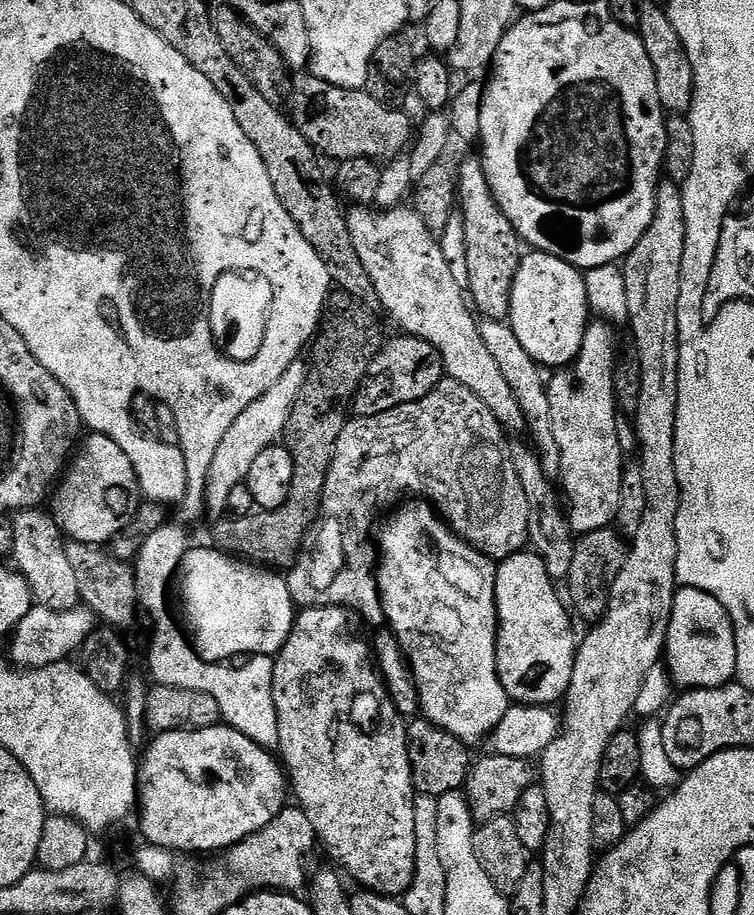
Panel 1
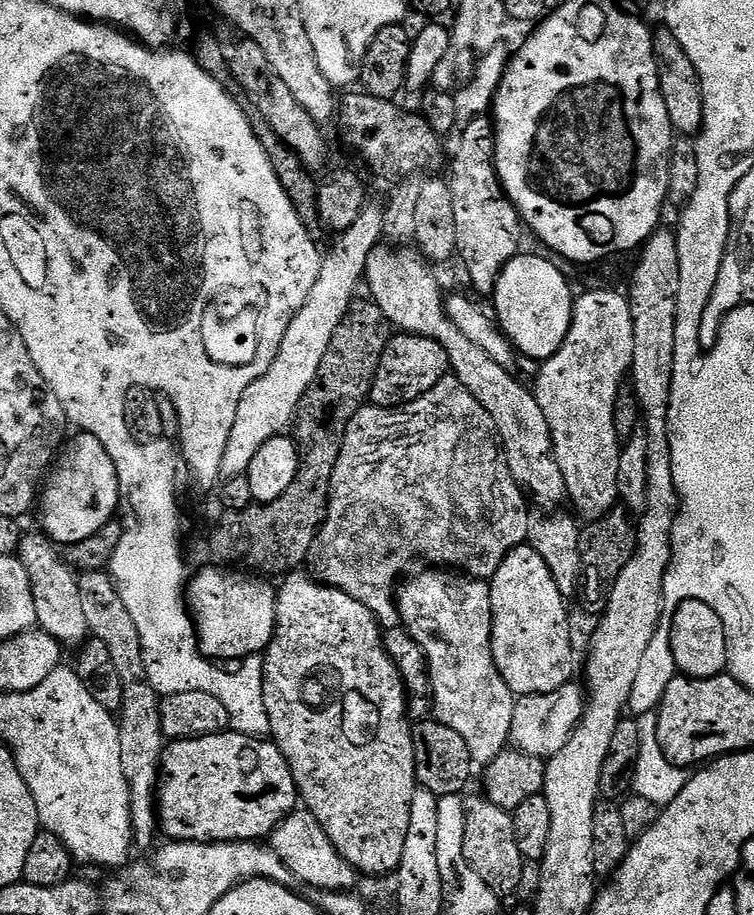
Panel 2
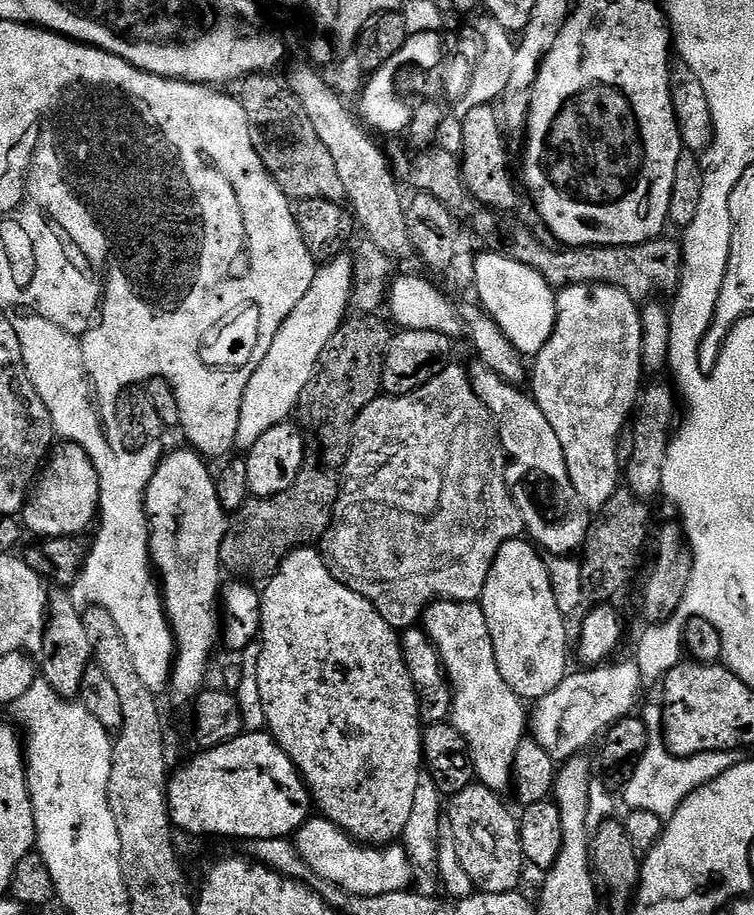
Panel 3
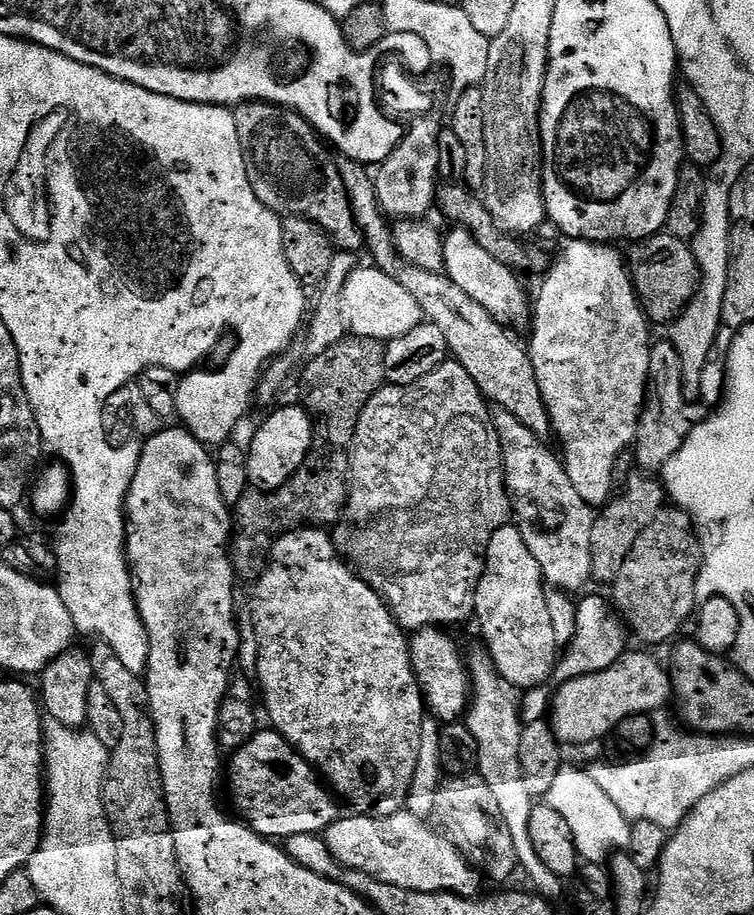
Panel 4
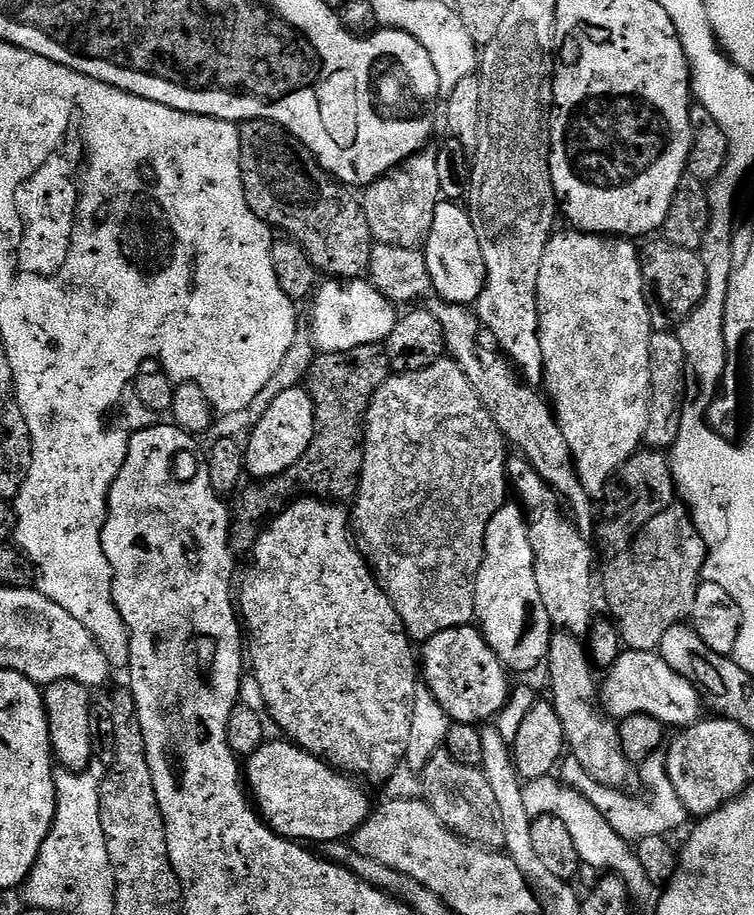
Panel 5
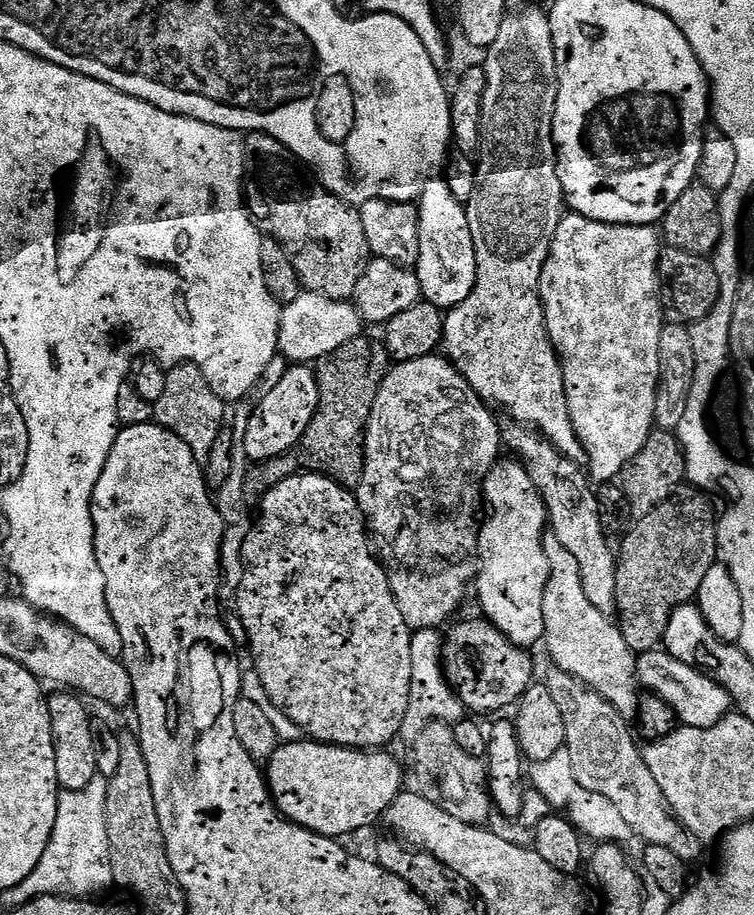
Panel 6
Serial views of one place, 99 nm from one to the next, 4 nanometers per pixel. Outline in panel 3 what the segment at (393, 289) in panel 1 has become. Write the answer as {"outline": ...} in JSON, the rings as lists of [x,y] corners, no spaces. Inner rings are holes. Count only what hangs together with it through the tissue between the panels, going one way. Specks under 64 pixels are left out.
{"outline":[[[473,364],[470,368],[472,389],[496,421],[500,447],[506,457],[504,477],[508,492],[522,514],[527,539],[537,549],[554,556],[575,553],[575,548],[576,551],[583,549],[588,536],[590,512],[582,498],[578,498],[574,482],[570,482],[570,470],[566,470],[566,454],[562,454],[558,434],[554,434],[546,414],[542,414],[538,402],[523,387],[506,382],[485,364]]]}

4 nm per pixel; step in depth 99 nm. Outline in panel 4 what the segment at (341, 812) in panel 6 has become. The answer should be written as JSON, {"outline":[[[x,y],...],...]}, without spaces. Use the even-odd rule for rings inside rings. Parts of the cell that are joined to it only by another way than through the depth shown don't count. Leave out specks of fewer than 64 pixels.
{"outline":[[[264,730],[256,731],[241,748],[235,749],[235,751],[231,753],[232,761],[230,761],[229,764],[227,761],[226,764],[226,788],[228,784],[229,790],[232,791],[232,800],[236,803],[237,810],[244,812],[244,816],[242,815],[243,823],[247,824],[249,828],[254,829],[258,835],[265,838],[283,838],[293,836],[294,834],[322,834],[338,818],[338,811],[336,812],[337,797],[325,787],[316,769],[313,768],[312,765],[307,764],[294,748],[289,746],[274,730],[267,731],[268,732],[264,732]]]}

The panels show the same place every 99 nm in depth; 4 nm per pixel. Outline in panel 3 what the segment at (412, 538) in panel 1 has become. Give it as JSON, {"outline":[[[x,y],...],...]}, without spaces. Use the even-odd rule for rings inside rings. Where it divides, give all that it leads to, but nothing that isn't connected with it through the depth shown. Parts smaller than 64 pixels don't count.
{"outline":[[[438,600],[434,604],[428,605],[424,609],[422,617],[422,628],[427,633],[429,639],[435,645],[437,654],[440,656],[440,661],[443,664],[443,670],[447,673],[448,681],[452,689],[452,708],[450,715],[450,723],[458,730],[458,734],[462,734],[462,738],[466,738],[468,749],[470,750],[470,758],[472,759],[472,771],[475,779],[479,783],[484,784],[497,794],[503,793],[503,788],[506,789],[512,783],[512,767],[514,766],[514,754],[518,750],[518,746],[526,738],[526,708],[520,697],[514,694],[514,690],[510,690],[510,686],[506,686],[506,678],[502,678],[502,674],[498,671],[498,662],[494,658],[494,646],[490,642],[490,632],[486,626],[486,614],[476,602],[457,602],[454,600]]]}

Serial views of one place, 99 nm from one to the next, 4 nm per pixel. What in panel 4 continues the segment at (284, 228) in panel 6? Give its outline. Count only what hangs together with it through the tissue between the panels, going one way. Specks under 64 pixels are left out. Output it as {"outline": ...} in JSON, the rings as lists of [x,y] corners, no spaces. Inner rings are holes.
{"outline":[[[248,100],[245,104],[235,105],[232,117],[234,126],[238,126],[238,142],[242,142],[242,154],[248,167],[250,186],[254,194],[258,194],[258,202],[262,202],[281,217],[301,216],[314,222],[330,237],[339,251],[359,253],[365,247],[364,236],[356,225],[352,203],[342,182],[337,161],[332,161],[333,153],[322,143],[316,129],[291,108],[267,104],[264,100]]]}

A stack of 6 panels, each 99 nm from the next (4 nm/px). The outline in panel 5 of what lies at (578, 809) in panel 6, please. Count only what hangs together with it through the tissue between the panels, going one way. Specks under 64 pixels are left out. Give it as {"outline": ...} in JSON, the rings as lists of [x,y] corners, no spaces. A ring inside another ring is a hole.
{"outline":[[[657,754],[644,761],[638,768],[638,780],[648,787],[648,804],[644,800],[635,800],[632,796],[627,796],[627,791],[619,788],[608,788],[605,784],[598,783],[594,778],[590,778],[590,774],[586,774],[586,770],[582,770],[582,762],[571,758],[565,759],[562,764],[562,772],[564,768],[563,783],[570,788],[575,788],[578,794],[584,795],[586,799],[592,803],[602,815],[607,816],[610,826],[617,831],[618,835],[629,842],[639,842],[642,838],[650,838],[651,836],[668,836],[676,832],[684,823],[690,820],[686,806],[682,802],[682,798],[678,798],[678,794],[674,790],[674,786],[668,777],[668,761],[663,755]]]}

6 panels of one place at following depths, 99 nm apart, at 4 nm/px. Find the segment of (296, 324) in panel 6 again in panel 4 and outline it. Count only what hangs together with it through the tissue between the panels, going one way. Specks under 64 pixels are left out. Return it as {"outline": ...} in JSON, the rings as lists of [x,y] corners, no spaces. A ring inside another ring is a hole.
{"outline":[[[357,266],[344,281],[343,310],[351,335],[387,342],[425,323],[424,311],[402,285],[375,266]]]}

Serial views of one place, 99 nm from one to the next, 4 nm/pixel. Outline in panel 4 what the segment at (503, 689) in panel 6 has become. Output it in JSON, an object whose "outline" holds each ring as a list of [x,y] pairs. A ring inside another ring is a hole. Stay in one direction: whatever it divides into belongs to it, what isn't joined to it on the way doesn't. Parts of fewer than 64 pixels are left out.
{"outline":[[[435,625],[415,629],[409,637],[408,653],[427,713],[438,722],[457,723],[470,703],[471,685],[462,652],[460,656],[455,640],[446,632]]]}

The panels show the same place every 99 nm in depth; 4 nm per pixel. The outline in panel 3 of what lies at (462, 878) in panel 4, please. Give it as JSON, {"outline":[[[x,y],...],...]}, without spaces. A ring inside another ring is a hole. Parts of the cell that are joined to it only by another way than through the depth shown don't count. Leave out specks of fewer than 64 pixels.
{"outline":[[[313,815],[294,834],[294,843],[298,854],[314,869],[314,874],[342,886],[350,894],[377,896],[406,892],[413,887],[414,869],[403,843],[393,842],[383,846],[373,846],[354,839],[348,832],[343,832],[334,822],[326,817]]]}

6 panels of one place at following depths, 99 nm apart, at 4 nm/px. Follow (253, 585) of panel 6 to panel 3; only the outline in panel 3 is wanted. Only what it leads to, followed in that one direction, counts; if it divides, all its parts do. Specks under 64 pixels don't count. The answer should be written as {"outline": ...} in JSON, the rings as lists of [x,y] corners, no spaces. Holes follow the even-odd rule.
{"outline":[[[315,547],[293,548],[285,560],[280,561],[276,573],[268,577],[260,592],[260,653],[254,656],[258,694],[262,694],[264,723],[273,740],[294,762],[296,769],[303,776],[312,797],[313,805],[319,815],[326,817],[348,832],[354,839],[373,846],[383,846],[399,841],[410,819],[410,809],[414,806],[414,790],[418,790],[418,778],[422,775],[424,762],[424,734],[419,714],[419,698],[416,696],[410,670],[403,660],[397,629],[391,628],[378,614],[378,610],[362,594],[350,590],[344,582],[332,575],[324,557]]]}

